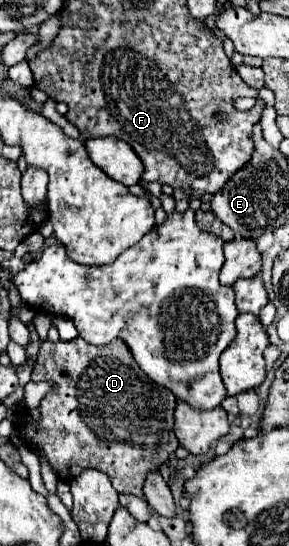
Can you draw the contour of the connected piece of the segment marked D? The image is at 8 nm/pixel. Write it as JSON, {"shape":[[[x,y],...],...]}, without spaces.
{"shape":[[[82,337],[56,343],[44,341],[36,355],[32,381],[50,381],[54,389],[46,393],[40,403],[40,421],[34,421],[24,409],[16,413],[18,429],[28,441],[28,445],[40,449],[40,453],[44,453],[50,463],[54,463],[58,475],[66,475],[66,481],[72,481],[80,471],[92,467],[110,475],[112,485],[118,493],[132,493],[136,497],[144,497],[142,485],[146,473],[152,469],[160,469],[160,465],[168,461],[170,453],[178,449],[178,439],[174,435],[176,397],[168,387],[154,383],[138,367],[124,341],[116,339],[102,347],[90,345]]]}

